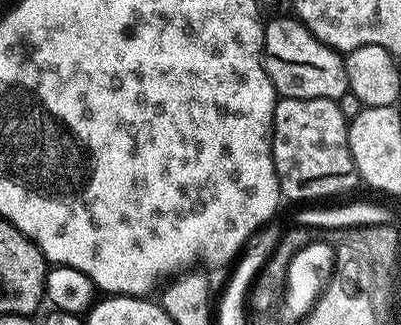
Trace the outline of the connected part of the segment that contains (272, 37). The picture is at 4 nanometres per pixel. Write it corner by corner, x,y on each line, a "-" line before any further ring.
297,17
274,18
265,23
262,63
274,85
274,91
283,98
337,99
348,93
346,63
339,51
325,46

